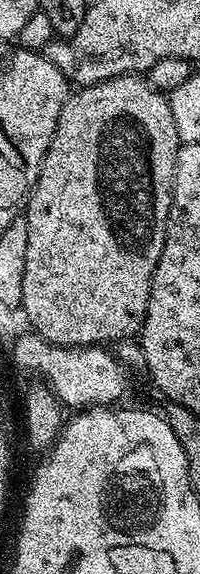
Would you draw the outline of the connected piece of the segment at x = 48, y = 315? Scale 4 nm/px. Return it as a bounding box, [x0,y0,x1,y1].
[19,73,182,347]

